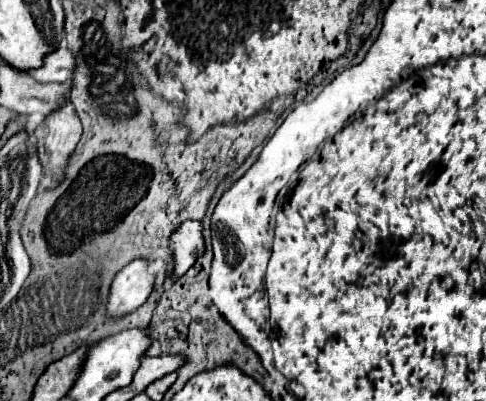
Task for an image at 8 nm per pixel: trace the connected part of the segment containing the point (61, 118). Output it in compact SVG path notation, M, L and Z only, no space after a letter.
M67 98L67 106L63 110L55 110L49 114L35 130L39 158L45 166L45 182L43 186L51 186L63 178L63 166L77 146L81 138L81 122L75 114L75 106Z

